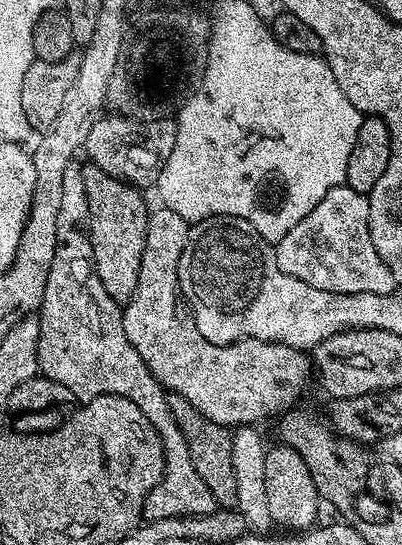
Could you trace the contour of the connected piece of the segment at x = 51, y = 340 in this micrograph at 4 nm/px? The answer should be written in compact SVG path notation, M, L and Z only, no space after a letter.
M71 164L64 172L60 213L56 215L56 256L52 256L52 272L48 272L48 288L44 288L42 308L37 315L40 336L38 337L38 368L45 377L56 380L56 384L64 384L68 388L71 399L85 404L101 394L124 396L148 416L148 424L156 428L164 448L164 472L162 478L152 488L152 492L144 500L142 517L146 522L168 520L169 518L199 518L212 514L216 503L212 492L200 480L196 468L192 464L192 455L188 452L188 444L184 444L184 436L168 408L167 391L152 376L152 372L140 360L140 354L128 340L122 327L122 310L104 292L104 284L100 284L100 276L96 276L92 244L90 243L90 209L88 195L84 192L84 176L82 166Z

